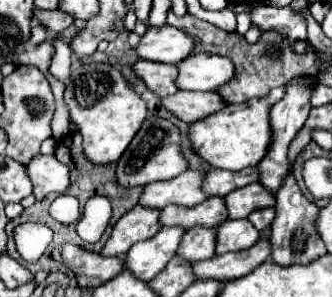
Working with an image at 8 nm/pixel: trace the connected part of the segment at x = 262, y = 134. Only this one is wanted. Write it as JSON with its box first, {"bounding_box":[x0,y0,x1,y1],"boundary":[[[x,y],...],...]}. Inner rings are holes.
{"bounding_box":[187,85,287,171],"boundary":[[[287,85],[277,87],[263,99],[251,99],[239,105],[227,105],[219,113],[211,113],[205,119],[189,123],[187,137],[191,141],[193,153],[207,161],[213,169],[229,169],[239,171],[245,167],[255,167],[267,153],[271,143],[271,127],[269,127],[269,109],[275,101],[286,94]]]}

